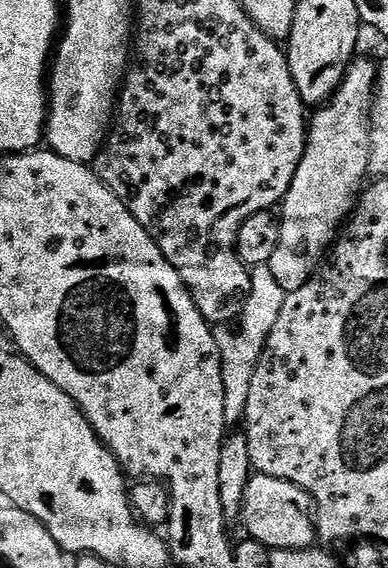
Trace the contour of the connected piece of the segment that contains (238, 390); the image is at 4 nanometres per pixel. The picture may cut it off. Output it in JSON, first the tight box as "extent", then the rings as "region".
{"extent":[214,264,286,426],"region":[[[269,264],[253,269],[250,278],[250,297],[246,300],[242,315],[233,321],[232,326],[230,324],[220,324],[214,328],[214,337],[220,346],[220,374],[224,378],[224,418],[227,425],[238,426],[245,421],[248,393],[252,387],[252,374],[256,374],[260,354],[272,334],[272,326],[276,326],[276,318],[280,318],[280,310],[286,301],[286,293],[280,286],[280,282],[276,282]]]}

